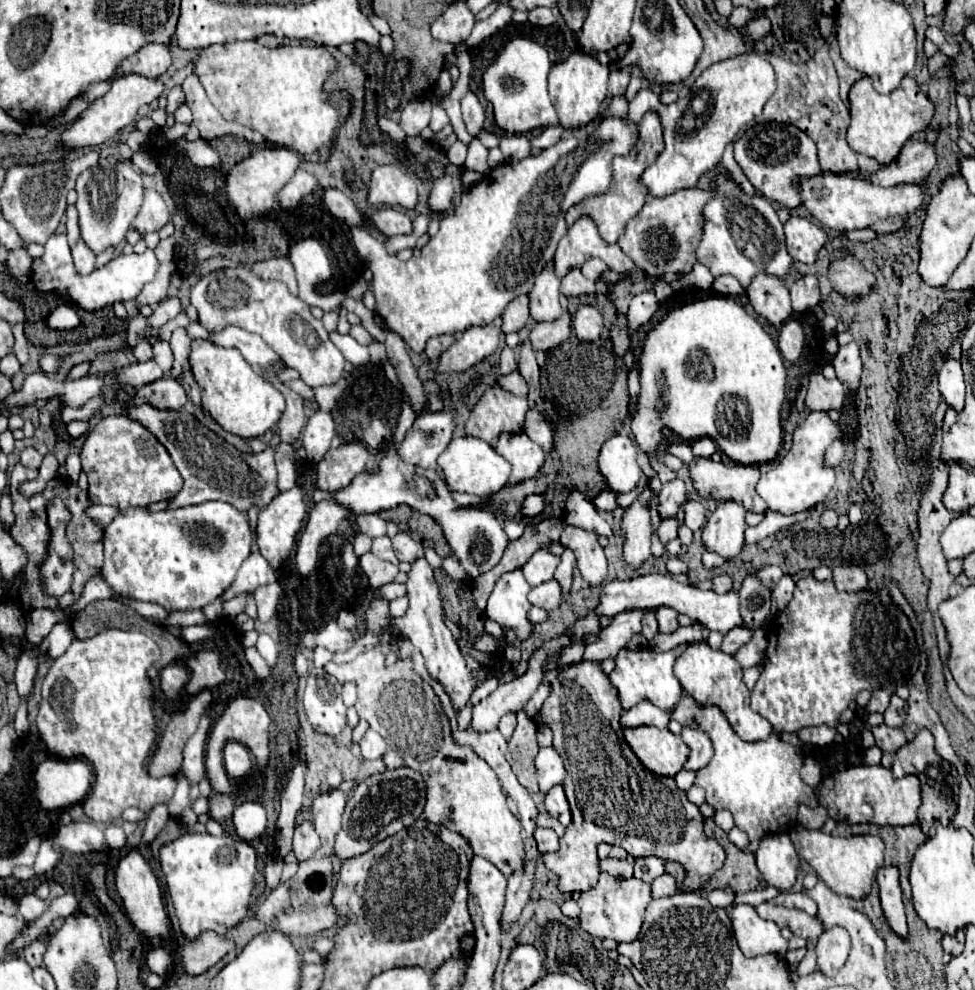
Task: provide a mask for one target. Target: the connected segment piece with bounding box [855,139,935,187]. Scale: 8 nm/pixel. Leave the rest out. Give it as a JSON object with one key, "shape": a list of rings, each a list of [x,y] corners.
{"shape":[[[909,139],[909,143],[905,143],[905,147],[901,149],[899,157],[893,163],[883,165],[873,175],[855,173],[855,177],[881,185],[881,187],[893,187],[893,185],[901,185],[901,183],[923,181],[933,167],[935,167],[933,145],[917,141],[917,139]]]}

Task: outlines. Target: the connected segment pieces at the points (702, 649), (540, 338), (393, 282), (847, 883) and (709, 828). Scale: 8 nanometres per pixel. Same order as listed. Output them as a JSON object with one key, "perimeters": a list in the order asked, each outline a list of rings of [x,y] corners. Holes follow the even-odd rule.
{"perimeters":[[[[707,641],[691,643],[675,663],[675,677],[679,679],[685,693],[695,697],[697,701],[701,701],[705,705],[719,705],[721,711],[725,713],[725,717],[729,719],[731,727],[737,731],[737,735],[741,739],[757,741],[757,739],[765,739],[765,735],[769,735],[773,731],[771,723],[767,719],[763,719],[759,713],[751,711],[751,707],[749,707],[751,691],[745,687],[743,667],[739,665],[739,661],[733,655],[729,655],[721,649],[711,649]]],[[[561,295],[561,305],[563,305],[563,317],[553,321],[553,323],[537,323],[531,333],[529,341],[533,351],[549,351],[551,347],[557,347],[565,339],[569,339],[571,333],[571,317],[567,313],[567,297]]],[[[603,117],[595,133],[581,139],[561,139],[557,145],[543,149],[537,157],[525,157],[517,163],[503,163],[491,169],[473,189],[461,195],[461,203],[453,213],[441,219],[439,233],[421,249],[419,259],[401,261],[387,255],[383,243],[359,225],[351,225],[353,243],[373,271],[373,295],[377,299],[377,315],[387,323],[391,331],[403,337],[403,341],[415,351],[425,349],[427,339],[443,333],[461,333],[473,325],[491,323],[503,313],[509,301],[517,295],[529,293],[535,277],[553,259],[557,243],[567,233],[565,213],[569,207],[595,197],[605,195],[613,183],[613,159],[627,157],[639,141],[637,125],[625,117]],[[587,141],[597,141],[597,151],[587,153]]],[[[795,825],[789,831],[789,837],[795,845],[797,855],[805,859],[817,871],[817,875],[827,883],[827,887],[833,889],[837,895],[849,895],[853,899],[861,899],[871,891],[875,873],[883,865],[885,845],[879,835],[855,835],[845,839]]],[[[705,819],[705,835],[715,837],[723,849],[727,851],[727,861],[721,871],[717,871],[707,885],[703,887],[705,891],[711,889],[723,889],[731,893],[745,893],[751,889],[757,889],[761,885],[761,873],[755,865],[755,855],[741,851],[737,845],[733,845],[727,839],[727,833],[719,829],[713,819]]]]}

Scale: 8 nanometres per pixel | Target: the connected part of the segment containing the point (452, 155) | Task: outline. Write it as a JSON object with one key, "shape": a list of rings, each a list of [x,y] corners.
{"shape":[[[455,141],[455,143],[449,147],[449,151],[447,151],[447,157],[449,157],[449,161],[451,161],[455,167],[463,167],[465,155],[467,155],[467,147],[465,147],[461,141]]]}

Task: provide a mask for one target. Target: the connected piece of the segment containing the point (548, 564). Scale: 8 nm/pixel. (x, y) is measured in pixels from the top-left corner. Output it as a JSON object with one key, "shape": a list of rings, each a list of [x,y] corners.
{"shape":[[[539,549],[523,567],[523,575],[529,581],[529,585],[541,585],[553,579],[553,573],[559,563],[561,563],[561,555],[555,555],[547,549]]]}

